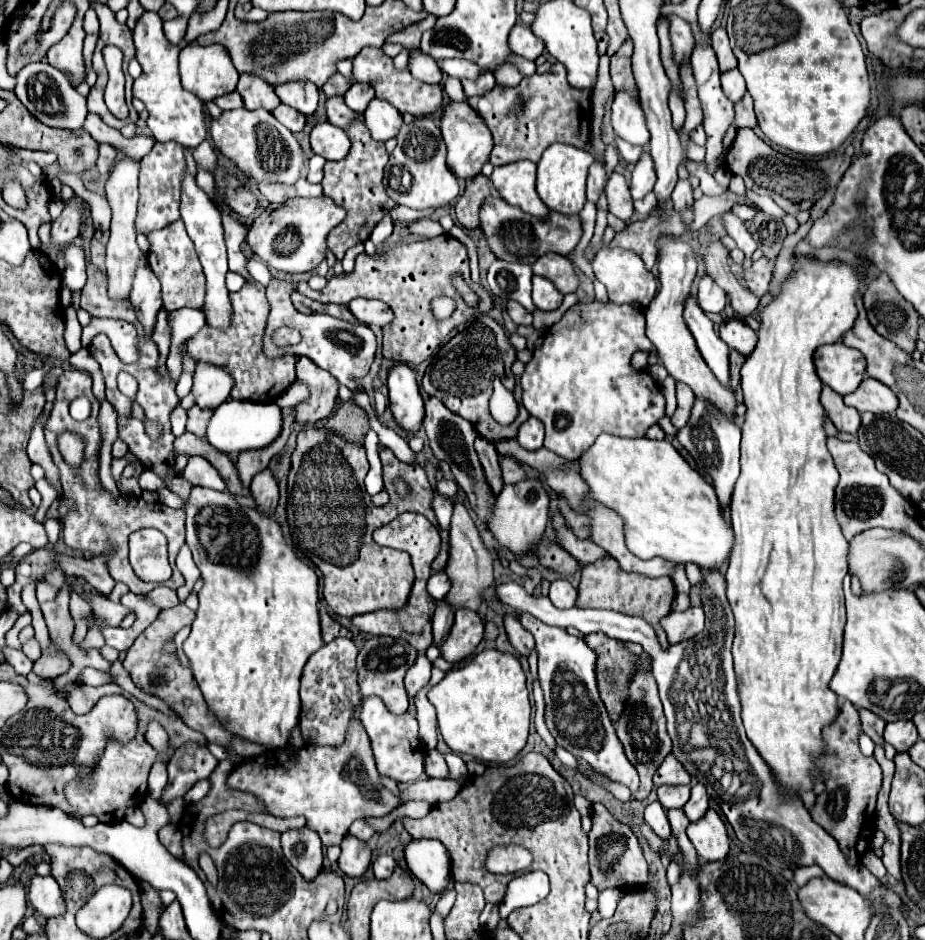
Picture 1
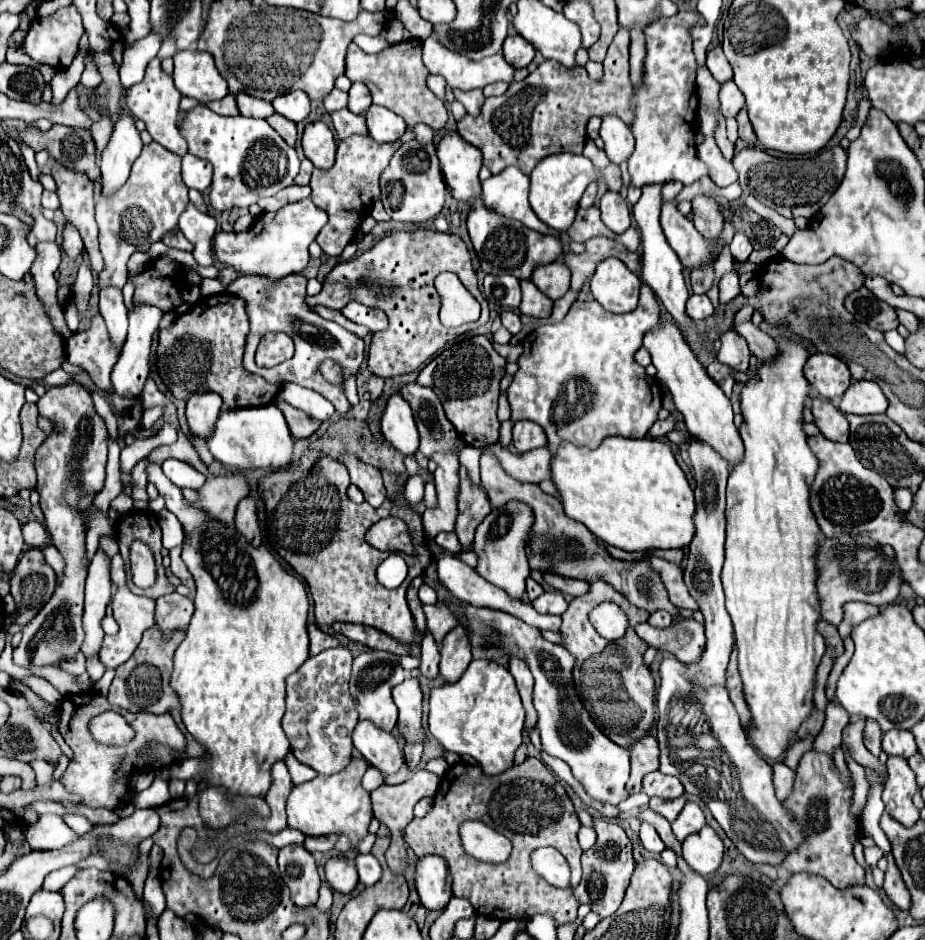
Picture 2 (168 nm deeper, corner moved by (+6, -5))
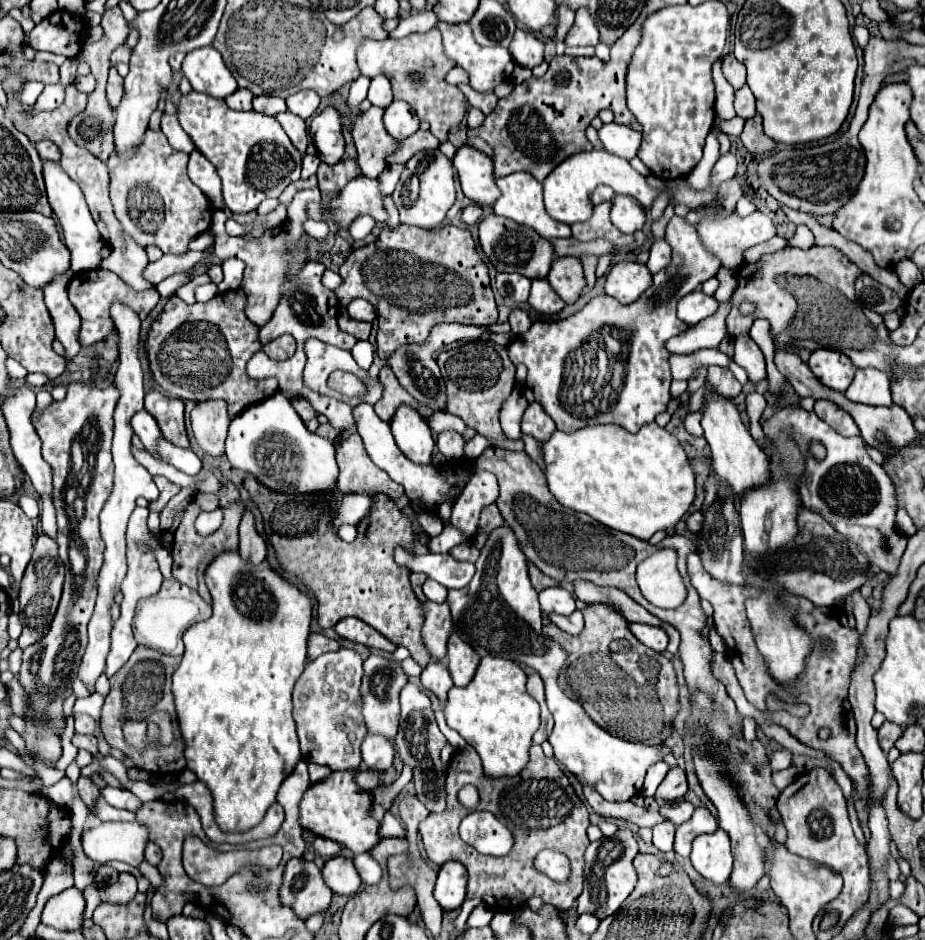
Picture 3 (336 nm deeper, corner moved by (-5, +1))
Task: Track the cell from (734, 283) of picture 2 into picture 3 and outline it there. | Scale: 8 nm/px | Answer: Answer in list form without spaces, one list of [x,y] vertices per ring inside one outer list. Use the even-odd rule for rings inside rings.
[[[722,303],[718,311],[704,321],[688,327],[684,333],[672,337],[666,343],[666,349],[676,355],[690,355],[698,349],[716,349],[720,341],[726,337],[726,315],[730,311],[730,303]]]

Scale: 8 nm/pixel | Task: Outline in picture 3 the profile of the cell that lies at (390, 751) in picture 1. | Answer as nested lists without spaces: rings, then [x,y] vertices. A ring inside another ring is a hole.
[[[366,735],[360,751],[362,751],[364,767],[370,771],[376,771],[376,773],[388,771],[392,767],[392,759],[396,753],[392,741],[388,741],[382,735]]]

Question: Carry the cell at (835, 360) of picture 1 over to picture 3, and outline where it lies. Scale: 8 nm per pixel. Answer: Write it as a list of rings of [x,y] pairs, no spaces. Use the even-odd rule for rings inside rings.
[[[818,349],[808,359],[810,371],[816,373],[816,377],[834,391],[846,391],[854,377],[854,365],[852,361],[832,349]]]

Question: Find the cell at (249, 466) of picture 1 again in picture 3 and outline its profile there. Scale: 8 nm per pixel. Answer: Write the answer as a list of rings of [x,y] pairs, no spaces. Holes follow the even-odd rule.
[[[190,503],[186,507],[186,513],[182,517],[182,523],[178,525],[176,533],[174,533],[174,543],[172,543],[172,557],[174,557],[174,565],[172,565],[172,575],[174,579],[182,581],[184,585],[196,589],[200,593],[200,597],[206,601],[206,603],[212,603],[210,599],[210,591],[204,583],[204,571],[206,571],[206,565],[210,565],[210,561],[214,561],[214,557],[218,557],[218,553],[224,553],[224,551],[238,551],[238,525],[240,525],[240,519],[242,519],[242,509],[238,505],[228,505],[222,509],[224,511],[224,523],[222,527],[208,535],[208,537],[202,537],[200,533],[196,533],[194,529],[194,519],[198,517],[200,509]]]

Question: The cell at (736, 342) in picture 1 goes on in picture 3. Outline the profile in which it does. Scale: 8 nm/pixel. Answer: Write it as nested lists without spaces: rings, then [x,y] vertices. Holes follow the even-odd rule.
[[[738,337],[736,339],[736,351],[734,361],[742,365],[748,371],[748,377],[752,383],[758,383],[766,377],[766,363],[760,347],[752,341],[752,337]]]

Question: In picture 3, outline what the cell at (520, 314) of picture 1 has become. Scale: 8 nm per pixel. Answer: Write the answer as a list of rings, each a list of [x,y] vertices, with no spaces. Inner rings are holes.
[[[514,309],[510,313],[510,325],[512,325],[512,335],[522,335],[522,333],[526,333],[530,329],[532,321],[530,321],[530,317],[528,317],[526,311]]]

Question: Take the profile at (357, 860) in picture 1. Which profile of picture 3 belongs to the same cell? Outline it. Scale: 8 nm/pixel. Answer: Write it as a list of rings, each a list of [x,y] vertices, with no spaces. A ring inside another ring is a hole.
[[[344,857],[328,859],[322,867],[322,877],[336,895],[354,895],[362,885],[352,859]]]

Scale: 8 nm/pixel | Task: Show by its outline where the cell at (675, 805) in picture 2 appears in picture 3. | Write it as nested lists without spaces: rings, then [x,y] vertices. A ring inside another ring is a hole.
[[[688,801],[678,803],[678,805],[668,805],[668,803],[666,803],[666,805],[660,807],[660,815],[662,815],[664,819],[672,821],[674,825],[686,823],[686,821],[692,817],[692,813],[694,813],[694,805],[688,803]]]

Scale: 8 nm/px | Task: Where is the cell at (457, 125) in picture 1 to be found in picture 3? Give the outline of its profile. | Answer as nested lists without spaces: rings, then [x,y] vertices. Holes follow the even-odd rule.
[[[464,145],[456,151],[452,163],[458,171],[462,191],[470,201],[478,205],[492,205],[500,197],[500,189],[494,181],[492,159],[488,155]]]

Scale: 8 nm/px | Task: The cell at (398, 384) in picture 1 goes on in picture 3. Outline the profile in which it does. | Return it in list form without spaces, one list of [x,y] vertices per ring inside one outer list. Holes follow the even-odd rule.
[[[400,407],[392,419],[392,435],[400,445],[400,451],[414,463],[430,463],[432,433],[428,423],[410,407]]]

